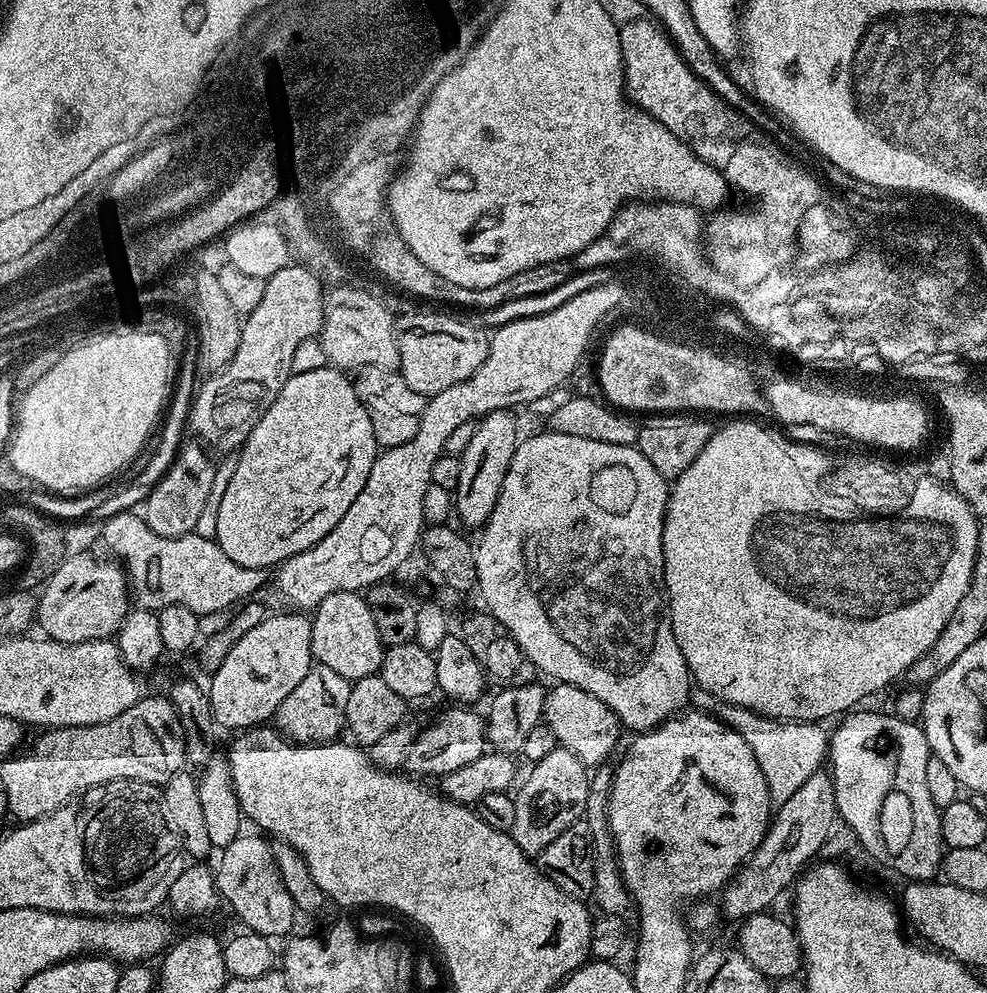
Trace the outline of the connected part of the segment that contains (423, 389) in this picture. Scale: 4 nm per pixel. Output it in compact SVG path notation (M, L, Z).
M412 312L395 321L399 373L410 386L426 398L470 378L486 362L489 337L467 319L455 320L440 312Z

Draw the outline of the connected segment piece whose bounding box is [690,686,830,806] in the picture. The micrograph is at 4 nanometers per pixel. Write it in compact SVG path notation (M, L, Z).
M699 686L693 687L690 704L695 711L704 712L716 720L721 720L726 726L742 734L742 738L746 738L746 746L754 750L754 758L766 778L766 786L773 805L786 803L805 785L808 778L825 767L830 732L829 729L824 729L823 723L811 720L775 720L746 710L744 706L734 706L734 702L722 702L714 698L714 694Z

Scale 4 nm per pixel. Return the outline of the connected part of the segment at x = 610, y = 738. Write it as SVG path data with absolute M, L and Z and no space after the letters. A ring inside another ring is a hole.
M559 682L553 683L544 693L544 718L553 731L557 745L568 748L585 766L600 766L616 748L620 740L622 725L619 718L602 702L602 698L594 698L594 694L586 694L578 686L570 686Z

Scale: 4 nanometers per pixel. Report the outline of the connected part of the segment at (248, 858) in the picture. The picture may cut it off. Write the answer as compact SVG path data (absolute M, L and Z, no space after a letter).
M238 835L219 853L220 861L214 864L219 899L232 907L233 914L244 923L241 925L247 931L269 938L287 937L293 931L298 909L290 898L290 890L282 883L282 874L278 874L272 844L263 835L255 835Z

